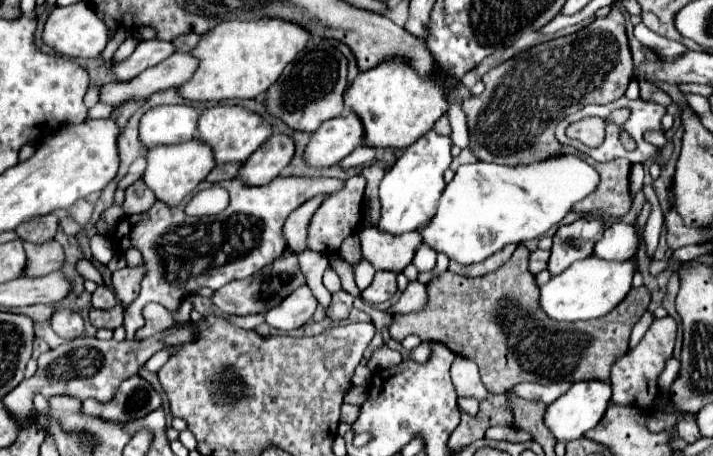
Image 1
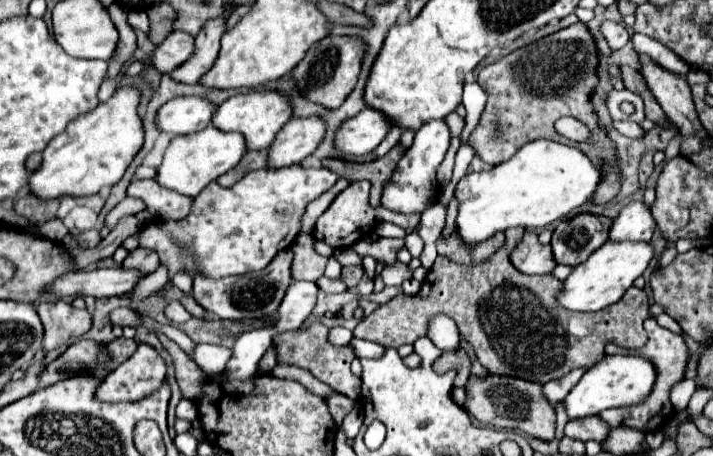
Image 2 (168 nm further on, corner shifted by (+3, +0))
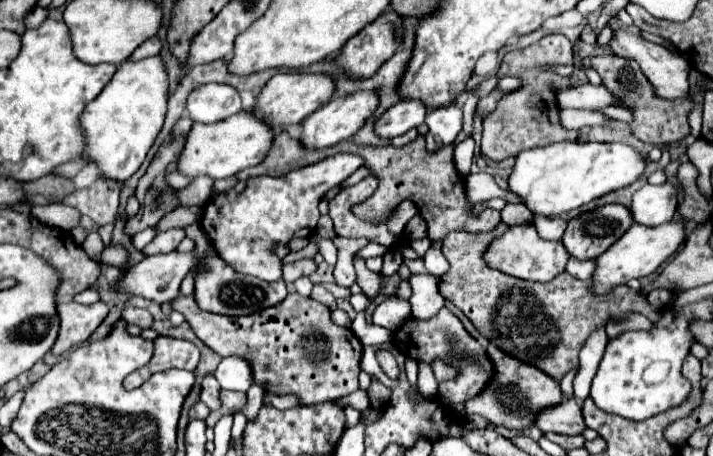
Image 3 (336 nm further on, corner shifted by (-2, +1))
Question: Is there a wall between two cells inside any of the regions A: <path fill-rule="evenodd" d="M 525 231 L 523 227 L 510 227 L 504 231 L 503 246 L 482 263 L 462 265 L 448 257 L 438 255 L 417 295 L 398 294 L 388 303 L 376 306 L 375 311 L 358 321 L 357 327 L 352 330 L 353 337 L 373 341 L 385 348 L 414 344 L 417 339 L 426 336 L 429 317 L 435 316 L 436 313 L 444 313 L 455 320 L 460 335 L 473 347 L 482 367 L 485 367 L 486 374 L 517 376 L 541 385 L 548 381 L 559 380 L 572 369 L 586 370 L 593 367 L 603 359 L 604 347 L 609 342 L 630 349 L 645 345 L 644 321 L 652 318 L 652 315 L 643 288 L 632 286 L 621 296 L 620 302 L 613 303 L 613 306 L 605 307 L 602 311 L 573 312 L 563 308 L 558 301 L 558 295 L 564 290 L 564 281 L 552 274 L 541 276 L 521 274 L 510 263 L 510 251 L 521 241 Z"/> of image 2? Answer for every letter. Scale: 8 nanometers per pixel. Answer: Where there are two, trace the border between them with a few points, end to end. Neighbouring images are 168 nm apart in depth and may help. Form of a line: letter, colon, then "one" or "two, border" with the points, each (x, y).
A: one

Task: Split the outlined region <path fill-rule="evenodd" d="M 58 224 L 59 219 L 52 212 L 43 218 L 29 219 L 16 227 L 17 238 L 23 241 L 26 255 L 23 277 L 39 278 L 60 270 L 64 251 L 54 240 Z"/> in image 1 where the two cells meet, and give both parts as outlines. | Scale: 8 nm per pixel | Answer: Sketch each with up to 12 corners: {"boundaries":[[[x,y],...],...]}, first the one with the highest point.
{"boundaries":[[[55,212],[16,227],[17,238],[34,244],[54,240],[59,229]],[[55,240],[26,241],[23,277],[60,270],[64,251]]]}

